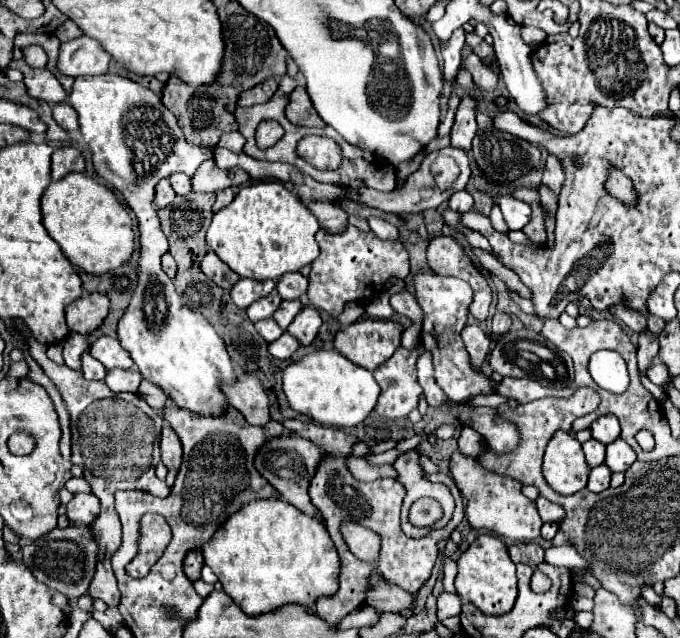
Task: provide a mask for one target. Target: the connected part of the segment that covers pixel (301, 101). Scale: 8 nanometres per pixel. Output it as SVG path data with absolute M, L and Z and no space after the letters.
M298 86L290 96L288 96L288 106L286 106L286 118L292 124L298 126L316 126L316 128L324 128L326 124L322 122L322 118L316 114L316 110L312 110L312 102L308 98L306 86Z

